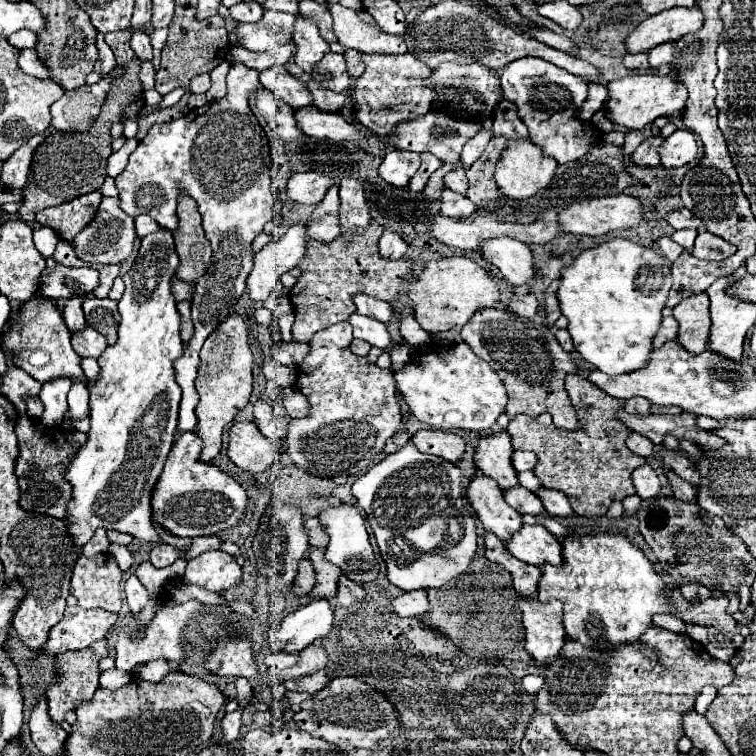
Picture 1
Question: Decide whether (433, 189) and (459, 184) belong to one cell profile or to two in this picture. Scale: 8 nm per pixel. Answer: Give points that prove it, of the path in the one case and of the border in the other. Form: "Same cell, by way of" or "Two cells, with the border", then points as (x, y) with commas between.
Two cells, with the border (445, 188), (444, 175), (447, 175), (448, 171), (453, 171), (454, 169), (463, 166)

